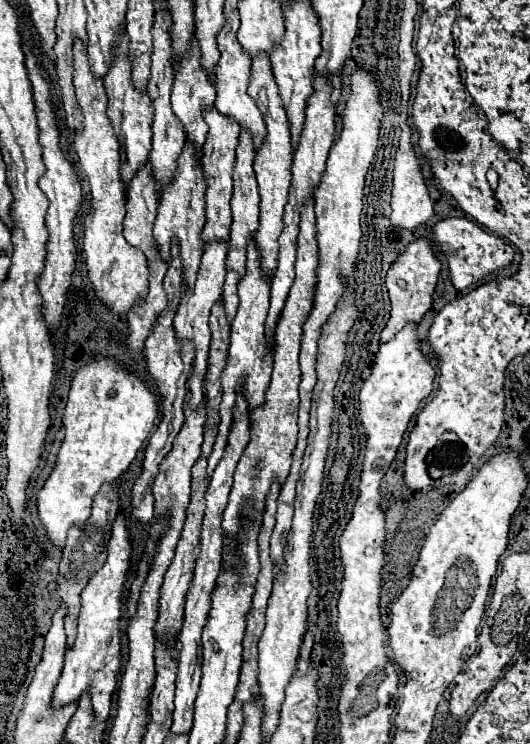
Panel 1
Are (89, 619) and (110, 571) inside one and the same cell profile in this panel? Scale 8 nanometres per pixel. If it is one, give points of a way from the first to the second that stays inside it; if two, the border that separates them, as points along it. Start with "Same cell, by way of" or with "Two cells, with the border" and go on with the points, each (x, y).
Same cell, by way of (102, 596)

